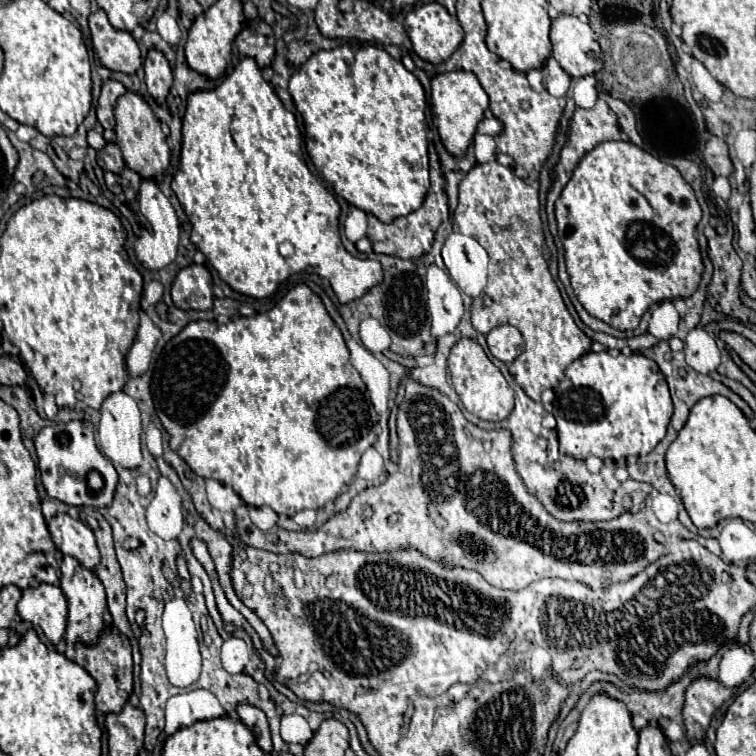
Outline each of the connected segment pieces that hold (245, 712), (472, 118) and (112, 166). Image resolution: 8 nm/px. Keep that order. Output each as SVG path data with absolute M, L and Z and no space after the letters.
M240 705L236 709L240 721L254 733L258 747L270 755L272 753L272 741L270 741L270 729L268 729L268 721L264 719L264 713L256 707L248 707L248 705Z
M452 71L452 73L442 73L432 79L432 123L438 129L444 147L448 149L450 155L466 155L468 145L472 143L476 135L478 123L484 119L484 113L488 109L488 95L480 87L480 81L476 75L468 71Z
M108 143L104 149L98 151L98 165L104 171L112 171L112 173L122 173L124 169L124 159L122 159L122 151L116 143Z

